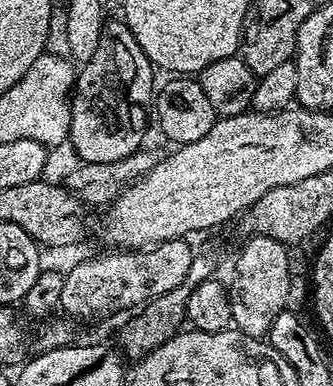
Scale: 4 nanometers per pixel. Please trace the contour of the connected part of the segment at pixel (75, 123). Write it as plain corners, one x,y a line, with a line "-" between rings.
111,19
104,25
95,56
76,73
76,87
72,91
70,106
70,132
68,143
73,144
80,163
109,163
127,158
146,143
145,127
151,124
151,105
155,100
155,69
152,62
143,54
135,34
126,26
124,19

